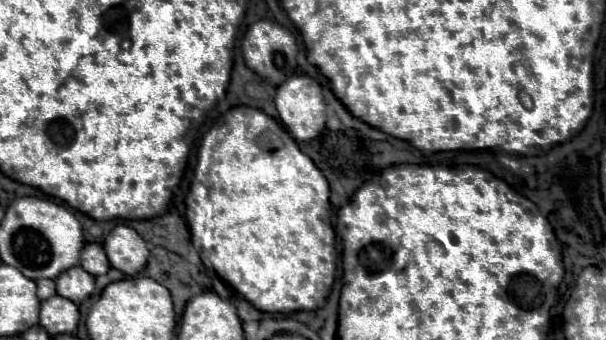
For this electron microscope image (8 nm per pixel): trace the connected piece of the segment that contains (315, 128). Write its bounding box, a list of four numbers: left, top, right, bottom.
[274,73,324,141]

